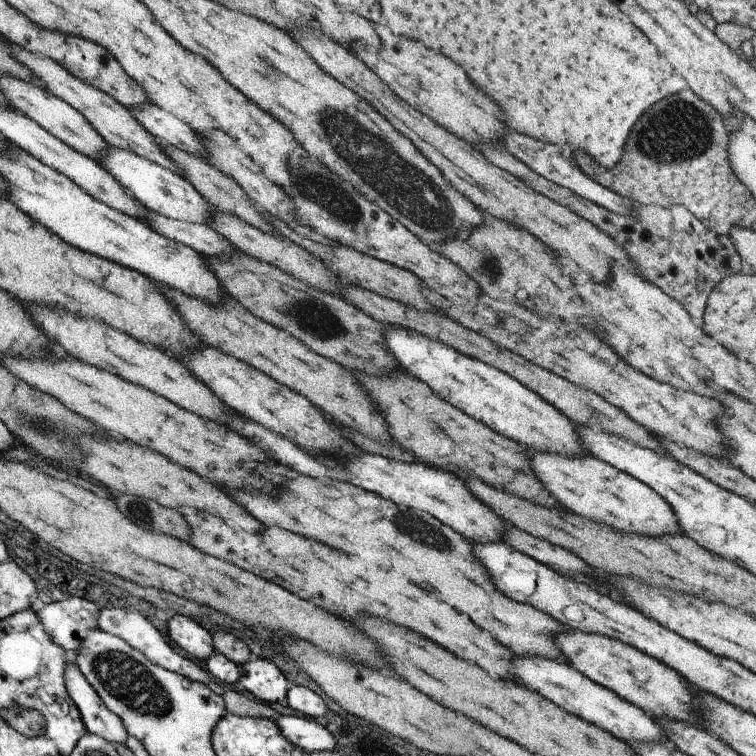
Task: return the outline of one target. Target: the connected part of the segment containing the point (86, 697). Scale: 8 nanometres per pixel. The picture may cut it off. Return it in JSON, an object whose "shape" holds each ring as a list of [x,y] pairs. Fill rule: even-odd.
{"shape":[[[69,662],[66,670],[66,683],[75,705],[79,707],[87,730],[104,737],[112,744],[125,745],[129,734],[122,721],[117,714],[108,710],[76,663]]]}

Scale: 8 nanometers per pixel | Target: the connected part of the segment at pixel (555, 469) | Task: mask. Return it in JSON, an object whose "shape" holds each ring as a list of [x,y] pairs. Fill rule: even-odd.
{"shape":[[[529,452],[534,474],[562,508],[575,515],[611,526],[620,532],[644,537],[684,535],[672,507],[654,489],[611,464],[590,456],[564,457],[554,453]]]}

